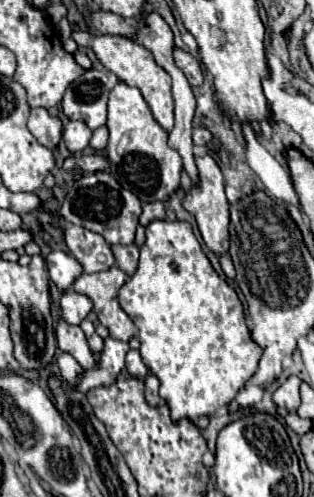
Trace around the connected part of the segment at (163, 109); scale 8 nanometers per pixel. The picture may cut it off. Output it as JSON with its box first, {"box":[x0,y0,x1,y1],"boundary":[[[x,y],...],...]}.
{"box":[72,30,174,130],"boundary":[[[75,30],[72,32],[72,38],[79,46],[89,46],[94,50],[96,58],[108,68],[112,70],[120,80],[124,80],[126,84],[130,86],[136,86],[144,100],[148,102],[154,118],[158,120],[158,124],[164,128],[164,130],[172,130],[174,126],[174,106],[172,106],[172,78],[170,74],[156,64],[156,60],[152,58],[152,52],[140,44],[136,44],[134,40],[130,38],[124,38],[124,36],[104,36],[104,34],[92,34],[88,30]]]}

